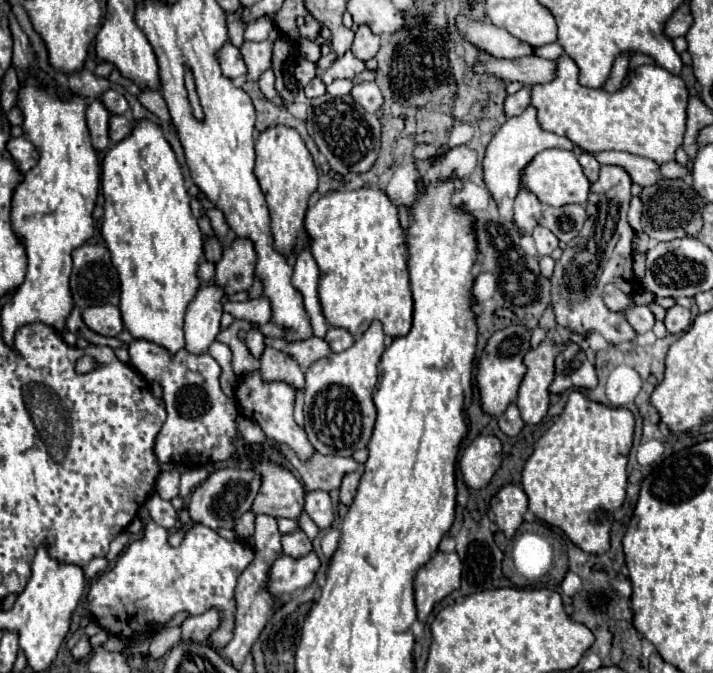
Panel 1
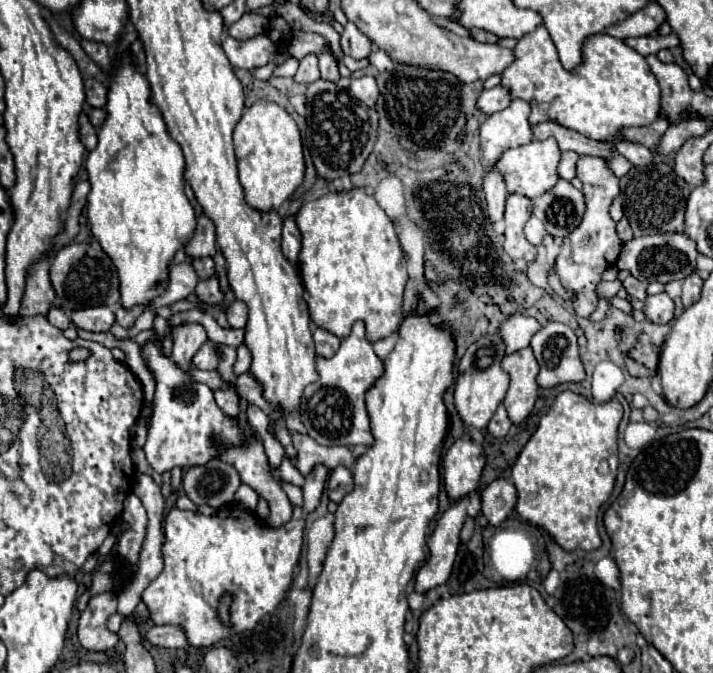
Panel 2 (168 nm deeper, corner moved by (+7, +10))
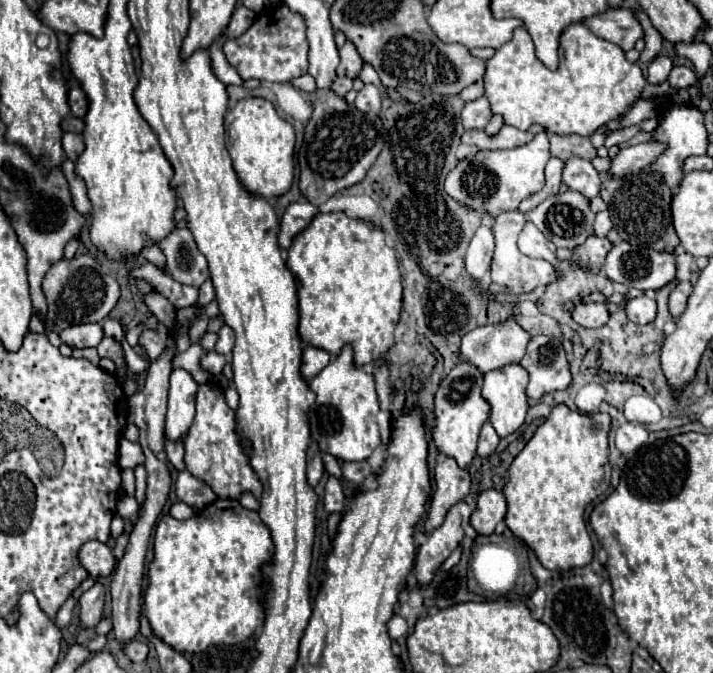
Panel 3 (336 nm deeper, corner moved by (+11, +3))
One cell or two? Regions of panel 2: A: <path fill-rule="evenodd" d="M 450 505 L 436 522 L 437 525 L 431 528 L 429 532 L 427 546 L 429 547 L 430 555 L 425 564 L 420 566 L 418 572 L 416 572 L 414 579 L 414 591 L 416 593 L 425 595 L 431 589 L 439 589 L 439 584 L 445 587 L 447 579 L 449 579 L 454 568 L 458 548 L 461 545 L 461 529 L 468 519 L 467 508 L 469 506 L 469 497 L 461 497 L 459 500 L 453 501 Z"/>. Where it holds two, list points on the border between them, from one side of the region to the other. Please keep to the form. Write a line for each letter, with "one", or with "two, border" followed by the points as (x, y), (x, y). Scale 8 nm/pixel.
A: one

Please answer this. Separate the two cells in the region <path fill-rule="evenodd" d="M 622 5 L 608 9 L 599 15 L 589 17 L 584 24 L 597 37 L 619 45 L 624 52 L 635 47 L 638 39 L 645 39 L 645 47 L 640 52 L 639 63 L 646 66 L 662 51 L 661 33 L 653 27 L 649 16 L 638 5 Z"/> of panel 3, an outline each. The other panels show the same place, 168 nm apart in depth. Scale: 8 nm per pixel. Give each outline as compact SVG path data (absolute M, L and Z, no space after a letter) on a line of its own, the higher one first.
M622 5L616 9L608 9L599 15L589 17L584 24L597 37L619 45L624 52L635 47L638 39L644 38L643 27L637 20L633 5Z
M635 4L633 8L636 12L637 20L641 22L641 27L643 27L645 39L645 47L643 51L640 52L639 63L646 66L651 60L657 57L657 54L660 54L660 51L662 51L662 41L664 41L664 39L661 33L653 27L649 16L640 9L640 6Z

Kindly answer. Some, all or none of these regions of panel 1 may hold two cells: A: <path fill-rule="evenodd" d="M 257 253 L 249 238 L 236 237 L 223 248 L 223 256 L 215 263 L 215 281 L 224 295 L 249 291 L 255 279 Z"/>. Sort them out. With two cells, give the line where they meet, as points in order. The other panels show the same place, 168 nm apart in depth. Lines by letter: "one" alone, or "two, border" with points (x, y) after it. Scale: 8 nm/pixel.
A: one

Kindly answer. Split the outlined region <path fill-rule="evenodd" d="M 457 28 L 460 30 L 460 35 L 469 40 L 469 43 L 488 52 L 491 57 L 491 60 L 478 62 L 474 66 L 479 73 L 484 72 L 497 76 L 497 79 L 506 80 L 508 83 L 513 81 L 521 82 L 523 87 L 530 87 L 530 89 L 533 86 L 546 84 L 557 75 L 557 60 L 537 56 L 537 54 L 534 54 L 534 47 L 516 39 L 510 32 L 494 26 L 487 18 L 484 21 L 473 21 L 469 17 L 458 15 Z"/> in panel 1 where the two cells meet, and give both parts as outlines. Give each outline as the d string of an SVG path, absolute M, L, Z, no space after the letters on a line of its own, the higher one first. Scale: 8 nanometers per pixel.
M458 15L457 28L460 30L460 35L469 40L469 43L488 52L490 57L515 60L531 56L535 52L535 48L530 44L494 26L487 18L484 21L473 21L469 17Z
M537 54L515 58L515 60L504 60L491 57L491 60L478 62L474 66L477 72L484 72L497 76L497 79L509 82L517 81L523 87L546 84L557 75L557 60L541 58Z

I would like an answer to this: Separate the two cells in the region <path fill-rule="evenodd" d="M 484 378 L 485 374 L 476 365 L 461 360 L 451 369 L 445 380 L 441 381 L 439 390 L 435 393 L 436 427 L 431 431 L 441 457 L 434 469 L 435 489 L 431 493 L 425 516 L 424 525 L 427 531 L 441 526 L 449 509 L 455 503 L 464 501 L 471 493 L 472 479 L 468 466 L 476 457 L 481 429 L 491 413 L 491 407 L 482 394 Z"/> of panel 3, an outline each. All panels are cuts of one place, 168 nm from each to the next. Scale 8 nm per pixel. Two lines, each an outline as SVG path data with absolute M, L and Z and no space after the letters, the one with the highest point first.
M461 360L441 381L435 393L436 427L431 430L432 439L440 454L453 457L461 468L468 468L476 457L481 429L491 413L491 407L482 394L484 378L485 374L476 365Z
M441 455L434 473L435 489L431 493L424 523L427 531L441 526L449 509L464 501L472 490L468 468L461 468L453 457Z

